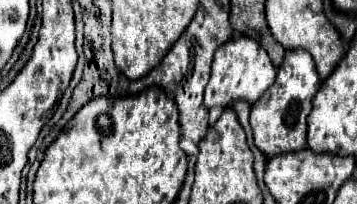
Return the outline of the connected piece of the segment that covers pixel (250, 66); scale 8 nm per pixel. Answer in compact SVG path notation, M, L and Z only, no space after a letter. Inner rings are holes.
M234 36L214 54L212 76L204 94L204 106L208 110L214 106L226 108L234 100L246 100L248 104L254 104L274 84L274 80L276 68L270 62L268 54L262 50L262 46L248 36Z

